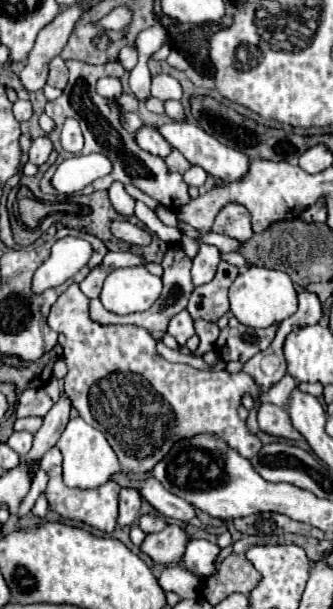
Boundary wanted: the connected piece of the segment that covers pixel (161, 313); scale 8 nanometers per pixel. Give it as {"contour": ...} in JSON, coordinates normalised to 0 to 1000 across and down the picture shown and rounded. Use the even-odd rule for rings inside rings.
{"contour":[[[526,401],[526,404],[514,404],[508,411],[502,411],[502,417],[495,417],[495,424],[489,424],[489,479],[483,479],[483,486],[471,489],[471,496],[447,506],[447,509],[435,509],[435,512],[417,512],[417,516],[381,516],[381,519],[357,519],[357,516],[339,516],[339,512],[327,512],[327,509],[315,509],[309,506],[309,499],[303,499],[303,493],[273,493],[273,522],[285,525],[285,529],[297,529],[297,532],[399,532],[399,535],[417,535],[417,539],[435,539],[465,558],[483,558],[489,555],[489,548],[502,545],[502,532],[508,532],[508,525],[532,516],[532,512],[544,512],[544,509],[556,509],[562,506],[562,496],[568,496],[568,489],[574,489],[574,483],[580,483],[580,463],[574,463],[574,450],[568,450],[568,443],[574,443],[574,427],[556,420],[556,414],[550,414],[550,407],[538,404],[538,401]]]}

